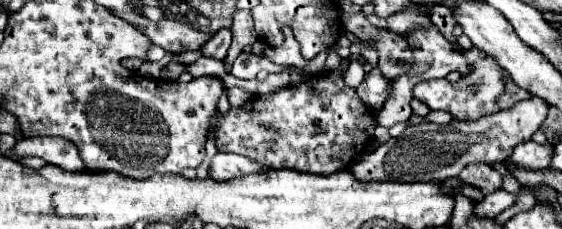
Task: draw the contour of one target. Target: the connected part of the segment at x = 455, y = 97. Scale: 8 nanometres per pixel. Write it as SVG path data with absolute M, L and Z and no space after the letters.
M483 56L457 82L449 82L446 78L427 80L415 86L413 96L425 102L431 110L443 110L443 112L453 114L455 120L477 120L481 116L495 114L501 110L497 104L497 98L503 94L503 88L505 88L503 72L505 70L495 62L495 58Z

